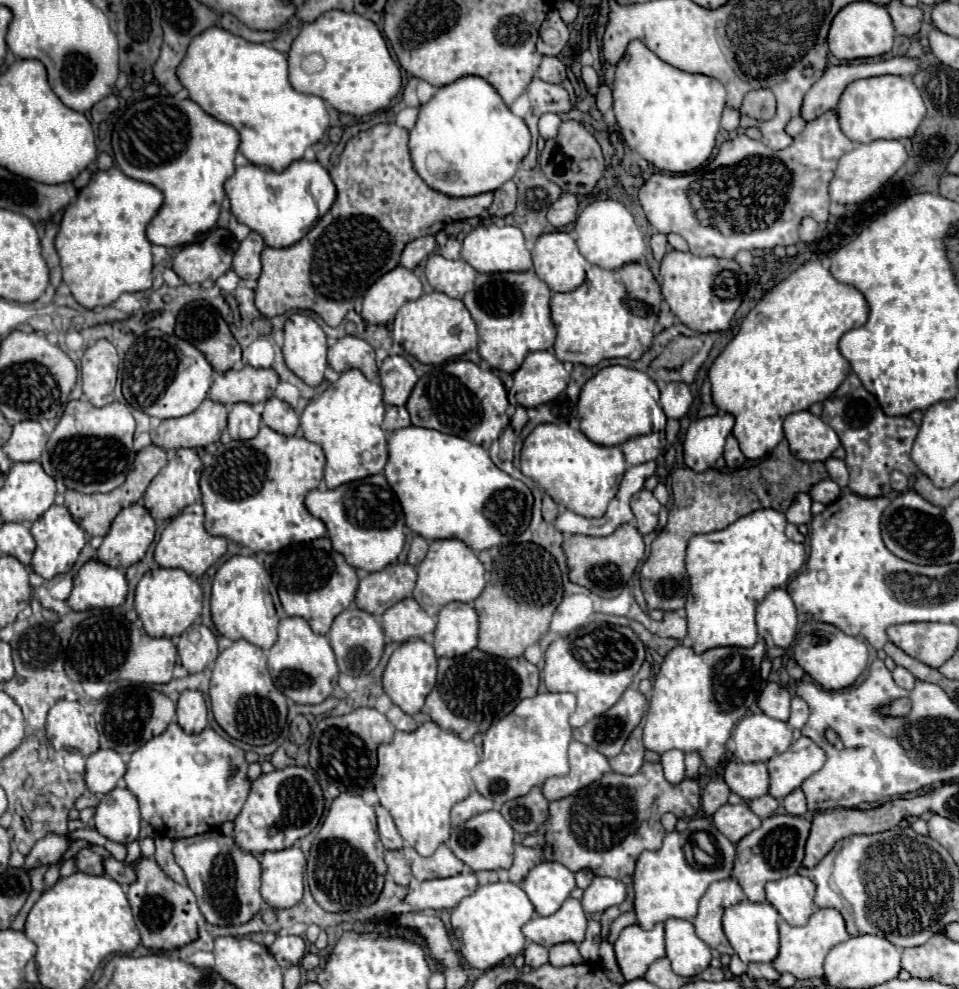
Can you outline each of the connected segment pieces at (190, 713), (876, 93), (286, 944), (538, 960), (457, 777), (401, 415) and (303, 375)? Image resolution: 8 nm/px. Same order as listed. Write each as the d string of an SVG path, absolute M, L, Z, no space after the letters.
M182 691L176 703L176 721L186 733L200 733L208 725L208 709L200 691Z
M880 75L848 85L838 105L838 117L844 135L856 143L870 143L876 139L904 139L916 133L918 125L926 117L926 105L910 77Z
M278 935L268 951L272 953L272 957L276 957L276 961L282 969L288 969L302 961L306 943L298 935Z
M530 943L524 951L524 959L526 959L526 965L540 967L540 965L548 963L548 949L538 945L538 943Z
M428 721L428 723L420 725L420 727L418 727L416 731L412 731L412 733L400 733L400 731L396 731L396 733L394 733L394 739L392 739L390 743L384 743L384 745L378 747L378 767L376 767L376 773L378 773L378 779L380 779L380 781L378 781L376 793L378 793L378 797L380 797L380 805L390 811L390 815L392 815L392 819L394 819L394 825L396 825L398 833L402 835L402 839L404 839L410 847L414 847L422 857L430 857L440 843L448 841L448 837L450 837L450 809L452 809L454 803L458 803L458 801L462 801L462 799L466 799L466 797L470 795L470 782L474 785L470 773L472 773L472 769L482 761L482 755L484 755L484 736L482 744L483 750L476 751L476 747L474 747L472 741L462 741L462 739L456 737L454 733L448 733L448 731L440 729L434 721Z
M388 407L386 409L386 417L382 423L384 431L394 431L394 429L402 429L410 425L410 415L406 411L406 407Z
M294 313L284 325L284 361L286 367L306 385L320 385L326 363L326 335L322 327L304 313Z

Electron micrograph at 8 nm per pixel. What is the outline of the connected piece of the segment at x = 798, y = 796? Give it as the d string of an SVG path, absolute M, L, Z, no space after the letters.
M796 789L796 791L792 791L788 797L784 797L784 799L782 799L782 805L784 805L784 809L786 809L790 815L806 815L806 813L808 813L806 797L804 797L802 789Z

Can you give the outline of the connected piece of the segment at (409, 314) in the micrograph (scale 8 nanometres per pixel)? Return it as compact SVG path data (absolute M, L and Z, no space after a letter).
M428 293L416 301L408 301L397 312L392 333L402 333L402 347L424 365L440 365L452 357L460 357L476 347L476 323L460 299L444 293Z

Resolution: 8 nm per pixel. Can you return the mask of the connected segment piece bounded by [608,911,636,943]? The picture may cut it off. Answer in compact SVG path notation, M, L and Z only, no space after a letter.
M628 911L628 913L620 915L620 917L614 921L614 925L610 927L610 937L608 937L608 941L614 943L614 939L618 937L618 933L620 933L626 925L634 925L634 923L636 923L636 913L634 913L634 911Z

